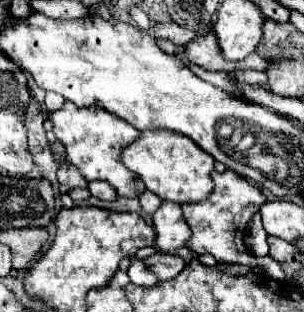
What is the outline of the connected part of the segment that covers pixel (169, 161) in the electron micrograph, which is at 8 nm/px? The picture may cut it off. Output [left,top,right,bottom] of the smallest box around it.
[122,130,214,204]

